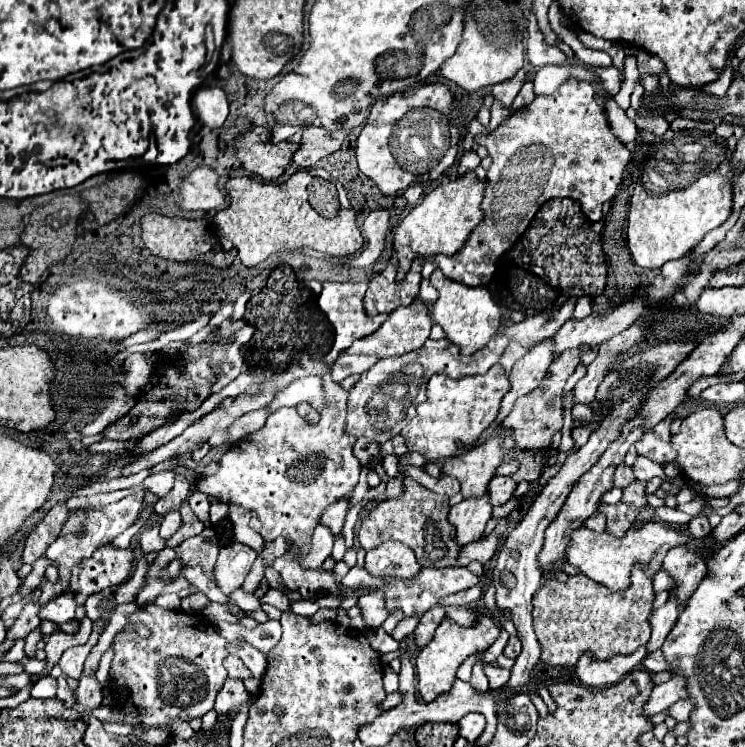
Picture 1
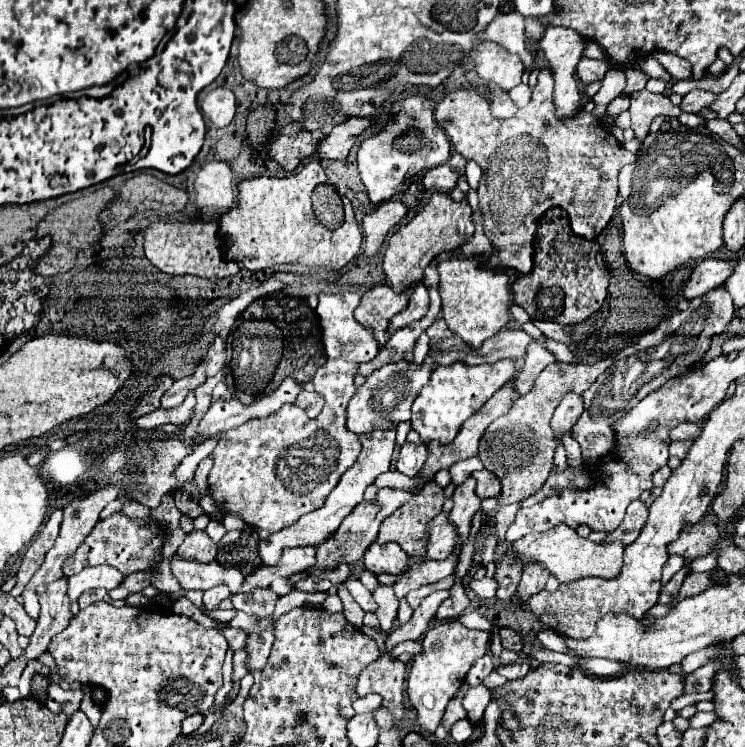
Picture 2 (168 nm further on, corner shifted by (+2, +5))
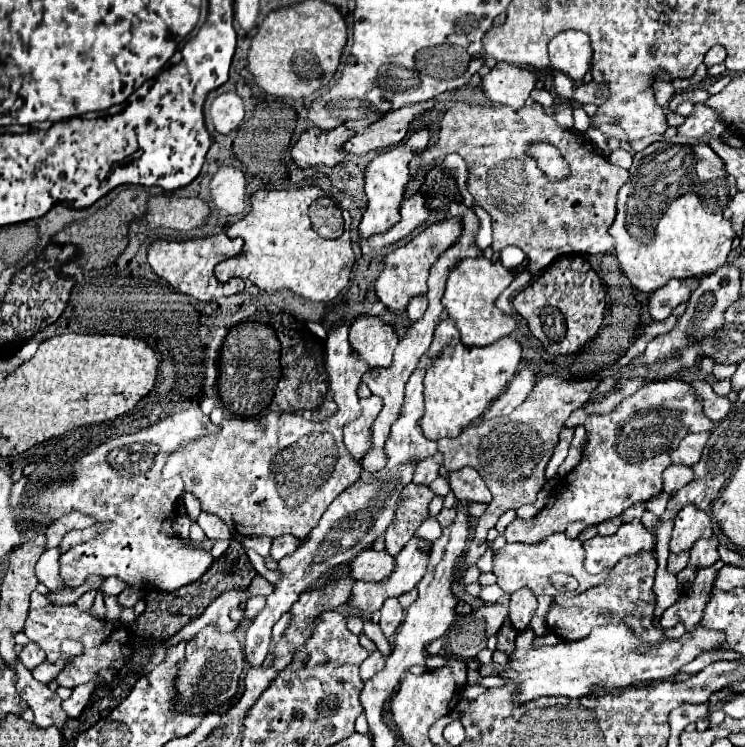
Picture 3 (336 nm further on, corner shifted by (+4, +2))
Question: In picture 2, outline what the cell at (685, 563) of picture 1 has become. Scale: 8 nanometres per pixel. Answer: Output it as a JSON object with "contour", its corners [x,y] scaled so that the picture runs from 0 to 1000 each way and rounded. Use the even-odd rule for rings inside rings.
{"contour":[[[937,699],[932,704],[921,704],[913,712],[913,720],[897,731],[897,742],[926,747],[942,747],[956,739],[956,726],[964,720],[964,707],[953,699]]]}

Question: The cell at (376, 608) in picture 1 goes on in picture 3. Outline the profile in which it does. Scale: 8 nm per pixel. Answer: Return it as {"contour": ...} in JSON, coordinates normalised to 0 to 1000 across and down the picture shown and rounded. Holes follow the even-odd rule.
{"contour":[[[523,802],[523,805],[515,805],[515,810],[513,810],[513,815],[510,815],[510,818],[513,818],[513,829],[510,829],[513,847],[523,855],[523,853],[532,847],[534,837],[540,834],[542,815],[537,813],[534,802]]]}

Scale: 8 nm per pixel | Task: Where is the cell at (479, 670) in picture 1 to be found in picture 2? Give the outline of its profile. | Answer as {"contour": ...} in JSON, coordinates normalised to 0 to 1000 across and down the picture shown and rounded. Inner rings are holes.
{"contour":[[[623,913],[623,916],[620,916],[620,921],[615,924],[615,929],[609,932],[609,937],[601,942],[601,950],[599,950],[596,961],[593,961],[593,967],[596,967],[599,977],[604,977],[604,972],[607,972],[609,967],[615,967],[617,961],[623,961],[623,959],[626,959],[626,950],[623,950],[623,945],[620,945],[620,934],[623,934],[623,929],[628,926],[628,921],[631,921],[631,916],[628,916],[628,913]]]}

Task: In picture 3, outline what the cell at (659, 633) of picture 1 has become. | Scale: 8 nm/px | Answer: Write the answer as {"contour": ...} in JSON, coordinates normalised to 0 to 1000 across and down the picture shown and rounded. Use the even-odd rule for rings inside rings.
{"contour":[[[953,719],[953,722],[937,722],[932,727],[932,732],[926,735],[926,754],[918,764],[913,764],[907,772],[913,778],[913,786],[921,791],[934,772],[934,762],[937,759],[950,759],[956,754],[961,754],[966,748],[964,743],[964,719]],[[926,775],[926,778],[923,778]],[[926,780],[926,783],[923,783]]]}

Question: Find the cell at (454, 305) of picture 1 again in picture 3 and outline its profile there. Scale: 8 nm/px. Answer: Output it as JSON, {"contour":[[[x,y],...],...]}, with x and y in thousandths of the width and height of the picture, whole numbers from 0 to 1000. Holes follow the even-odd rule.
{"contour":[[[650,341],[617,349],[612,360],[607,360],[599,390],[593,398],[593,408],[601,416],[601,424],[612,432],[615,443],[620,446],[620,459],[628,465],[655,465],[671,451],[679,451],[690,443],[693,430],[687,422],[666,414],[666,398],[690,376],[695,368],[693,360],[679,360],[671,349],[658,349]]]}

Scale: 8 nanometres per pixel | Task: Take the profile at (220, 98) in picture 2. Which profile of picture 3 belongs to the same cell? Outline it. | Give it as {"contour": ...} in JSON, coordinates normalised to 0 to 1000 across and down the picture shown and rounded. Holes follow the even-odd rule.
{"contour":[[[298,124],[285,135],[282,157],[293,178],[309,178],[328,159],[328,138],[317,124]]]}

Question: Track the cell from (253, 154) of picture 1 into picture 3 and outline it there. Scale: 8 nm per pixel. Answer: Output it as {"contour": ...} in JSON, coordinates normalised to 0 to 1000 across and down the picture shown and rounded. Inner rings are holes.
{"contour":[[[456,167],[446,175],[432,175],[427,170],[419,170],[395,194],[395,199],[392,199],[395,218],[405,226],[424,224],[424,221],[440,221],[440,224],[456,221],[467,210],[467,205],[459,199],[459,194],[472,181],[475,181],[475,175],[464,173],[462,167]]]}

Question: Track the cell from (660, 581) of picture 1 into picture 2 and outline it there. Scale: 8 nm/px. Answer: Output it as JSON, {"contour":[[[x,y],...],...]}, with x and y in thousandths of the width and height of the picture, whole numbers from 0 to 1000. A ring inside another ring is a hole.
{"contour":[[[956,742],[945,744],[945,747],[934,747],[932,752],[923,755],[926,768],[937,768],[937,766],[953,766],[961,760],[961,747],[956,747]]]}

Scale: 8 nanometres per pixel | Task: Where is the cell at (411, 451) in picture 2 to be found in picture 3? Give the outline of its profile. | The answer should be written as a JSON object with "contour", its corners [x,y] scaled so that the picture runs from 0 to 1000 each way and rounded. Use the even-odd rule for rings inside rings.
{"contour":[[[585,606],[569,617],[561,620],[558,631],[556,631],[556,647],[566,647],[566,649],[577,649],[585,639],[588,639],[588,625],[593,622],[593,609]]]}

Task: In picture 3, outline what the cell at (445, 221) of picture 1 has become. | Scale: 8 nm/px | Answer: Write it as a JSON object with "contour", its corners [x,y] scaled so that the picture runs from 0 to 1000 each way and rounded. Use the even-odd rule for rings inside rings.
{"contour":[[[612,290],[596,293],[591,299],[572,304],[548,328],[540,328],[540,331],[529,333],[523,341],[518,341],[518,357],[505,376],[505,398],[507,398],[507,403],[513,403],[521,411],[523,419],[545,416],[545,408],[553,398],[569,395],[574,390],[574,382],[572,382],[574,363],[577,363],[580,352],[617,317],[617,309],[620,309],[617,304],[620,304],[620,299]]]}

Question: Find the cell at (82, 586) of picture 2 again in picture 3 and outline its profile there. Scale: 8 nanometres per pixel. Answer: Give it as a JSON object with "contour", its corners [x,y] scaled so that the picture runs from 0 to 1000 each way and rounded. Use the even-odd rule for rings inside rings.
{"contour":[[[145,772],[140,778],[140,783],[137,783],[137,794],[142,794],[142,797],[161,797],[166,791],[166,786],[169,786],[169,780],[161,778],[158,772]]]}

